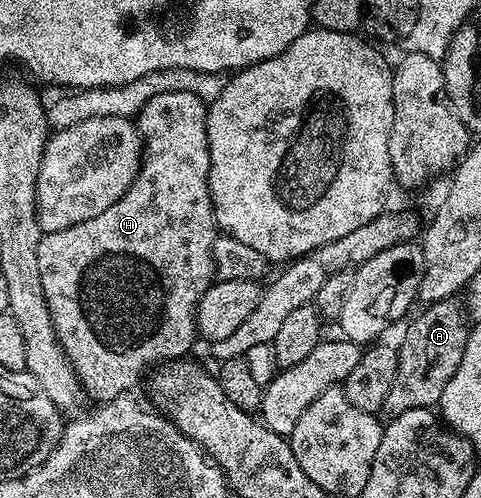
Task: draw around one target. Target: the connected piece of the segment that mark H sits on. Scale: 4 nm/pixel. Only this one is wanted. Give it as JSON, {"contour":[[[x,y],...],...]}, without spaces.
{"contour":[[[178,90],[177,92],[163,92],[154,94],[150,102],[146,102],[138,113],[138,127],[141,136],[144,137],[144,159],[140,161],[140,169],[126,194],[110,206],[110,210],[102,210],[94,218],[86,218],[86,222],[78,222],[66,230],[57,232],[45,232],[38,242],[38,274],[42,274],[42,290],[46,294],[46,302],[50,310],[50,318],[54,324],[56,337],[64,352],[68,355],[68,361],[80,379],[80,387],[89,397],[96,402],[113,400],[116,396],[123,396],[133,391],[132,387],[140,380],[144,371],[155,369],[156,365],[169,360],[178,360],[189,355],[192,343],[198,340],[196,330],[196,307],[200,296],[206,294],[206,290],[214,283],[216,267],[212,261],[214,242],[218,235],[216,227],[216,215],[212,209],[210,198],[210,150],[206,138],[206,118],[208,117],[208,104],[202,98],[198,98],[196,92]]]}

